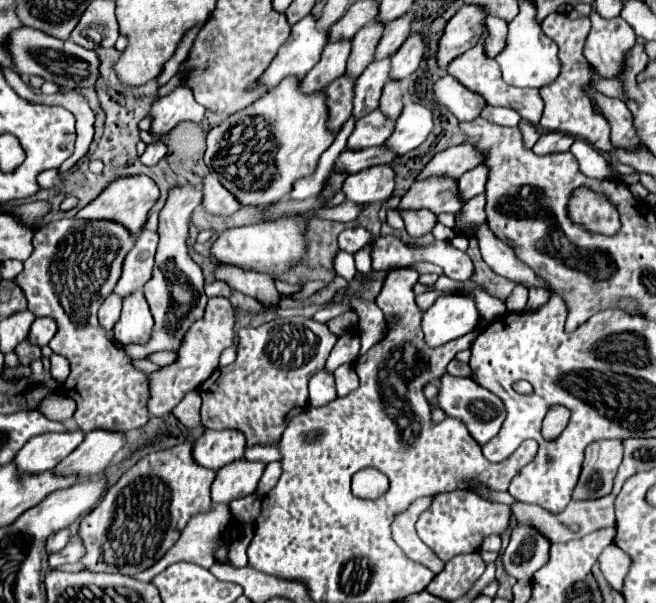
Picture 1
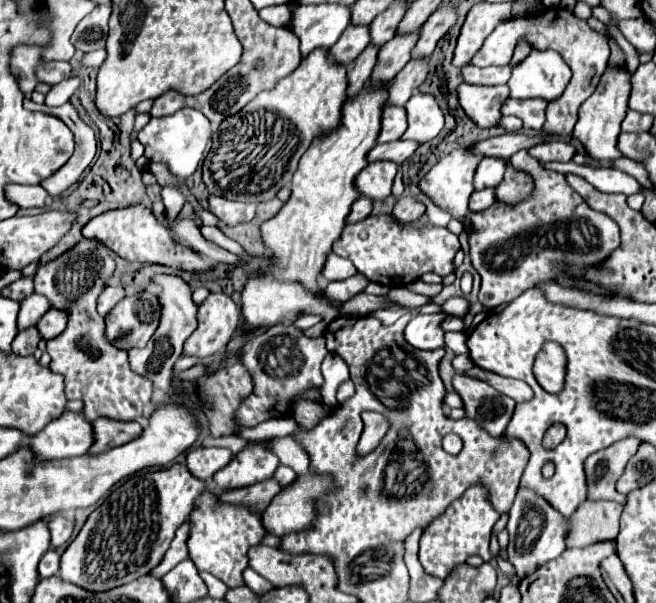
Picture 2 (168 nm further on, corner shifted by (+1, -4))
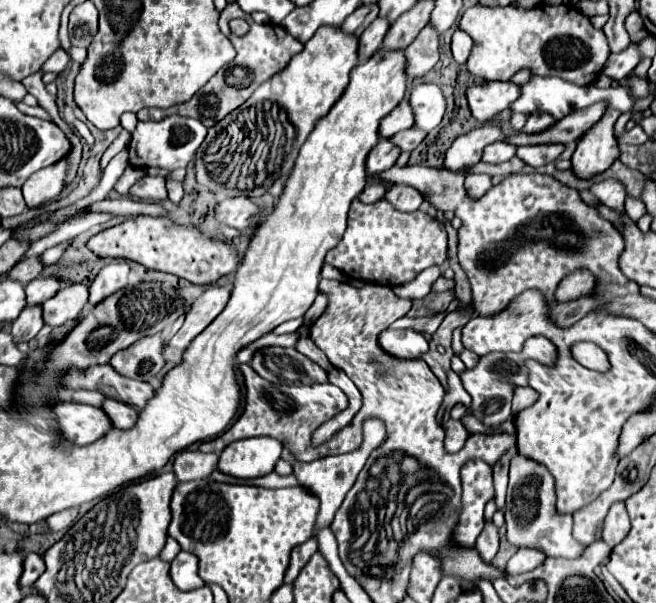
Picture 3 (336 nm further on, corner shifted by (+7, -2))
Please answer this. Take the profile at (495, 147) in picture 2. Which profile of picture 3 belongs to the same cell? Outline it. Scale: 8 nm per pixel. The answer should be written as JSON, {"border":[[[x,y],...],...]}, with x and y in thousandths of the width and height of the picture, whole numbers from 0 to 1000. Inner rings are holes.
{"border":[[[910,169],[898,179],[889,179],[886,186],[873,186],[873,192],[861,192],[861,199],[852,199],[837,219],[825,219],[819,226],[791,219],[782,229],[773,229],[773,235],[785,239],[785,242],[828,239],[828,235],[864,239],[864,235],[886,229],[904,206],[910,206],[913,196],[922,189],[922,182],[925,182],[925,169]]]}

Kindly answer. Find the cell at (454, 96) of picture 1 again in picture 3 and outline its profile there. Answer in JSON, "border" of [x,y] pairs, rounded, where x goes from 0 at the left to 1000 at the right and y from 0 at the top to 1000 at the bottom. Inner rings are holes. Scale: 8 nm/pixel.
{"border":[[[739,136],[736,143],[718,143],[712,166],[721,192],[730,202],[748,199],[767,179],[776,179],[794,156],[794,143],[779,136]]]}

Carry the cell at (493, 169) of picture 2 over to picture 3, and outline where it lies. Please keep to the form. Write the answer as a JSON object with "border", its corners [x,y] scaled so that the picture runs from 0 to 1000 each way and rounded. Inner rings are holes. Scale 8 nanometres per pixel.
{"border":[[[761,232],[761,235],[752,235],[745,245],[739,245],[736,252],[736,269],[748,269],[748,272],[764,272],[764,269],[773,269],[785,259],[785,249],[788,242],[770,235],[770,232]]]}

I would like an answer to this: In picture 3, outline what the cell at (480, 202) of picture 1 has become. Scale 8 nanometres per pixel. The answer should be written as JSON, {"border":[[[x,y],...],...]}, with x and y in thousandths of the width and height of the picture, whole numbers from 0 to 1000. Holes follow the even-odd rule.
{"border":[[[715,289],[715,292],[709,292],[709,315],[721,328],[733,328],[748,308],[752,308],[748,292],[742,292],[742,289]]]}

